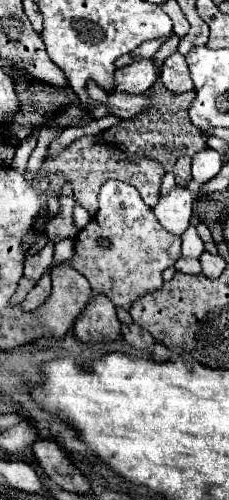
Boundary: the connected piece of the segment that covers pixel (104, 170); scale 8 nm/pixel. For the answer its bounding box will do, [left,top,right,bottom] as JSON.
[33,135,165,217]

